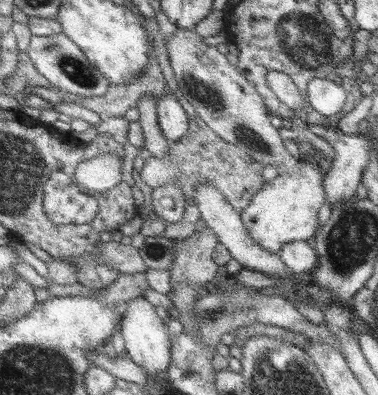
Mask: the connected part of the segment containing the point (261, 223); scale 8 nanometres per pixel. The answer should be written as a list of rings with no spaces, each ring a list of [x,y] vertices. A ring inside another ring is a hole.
[[[313,158],[303,159],[302,169],[295,173],[280,174],[266,182],[264,188],[251,204],[242,211],[245,225],[250,234],[271,253],[280,254],[289,243],[306,242],[317,235],[321,228],[320,211],[328,203],[325,187],[325,175],[328,163]]]

